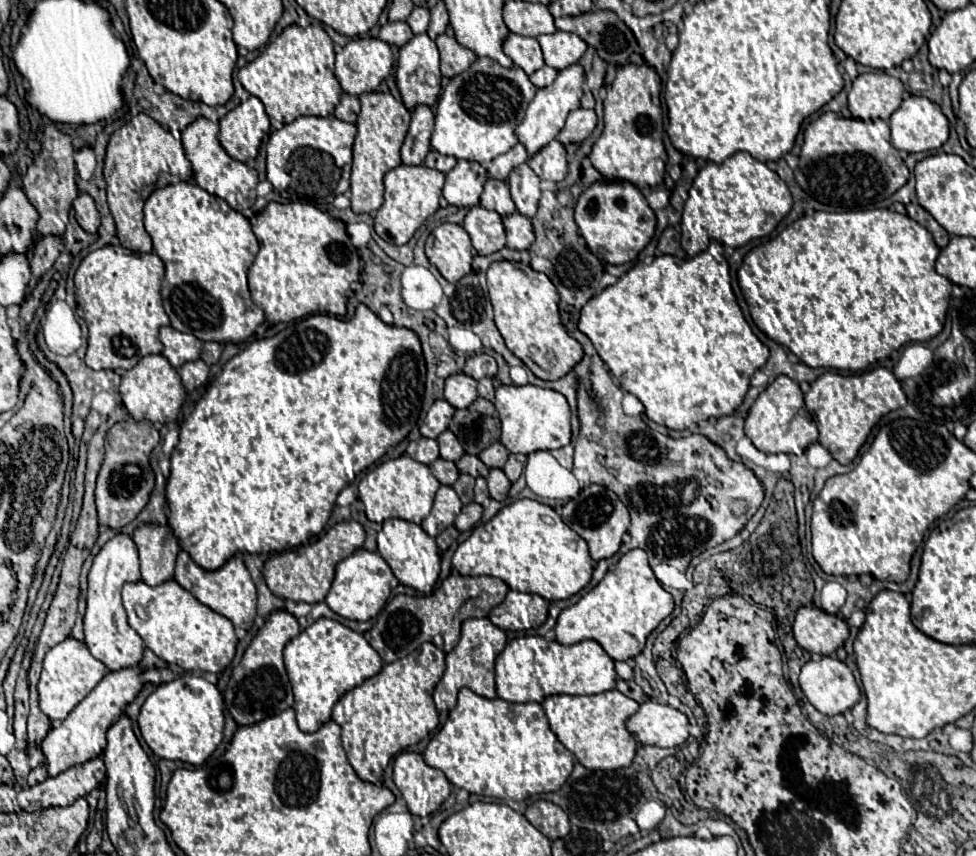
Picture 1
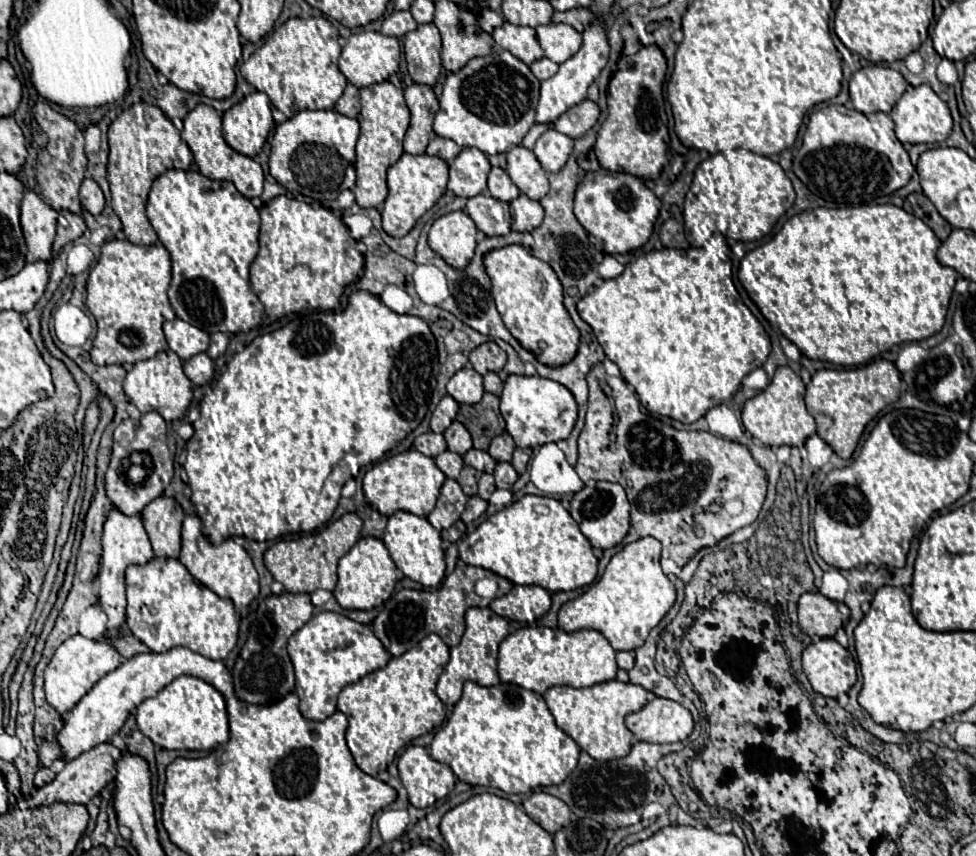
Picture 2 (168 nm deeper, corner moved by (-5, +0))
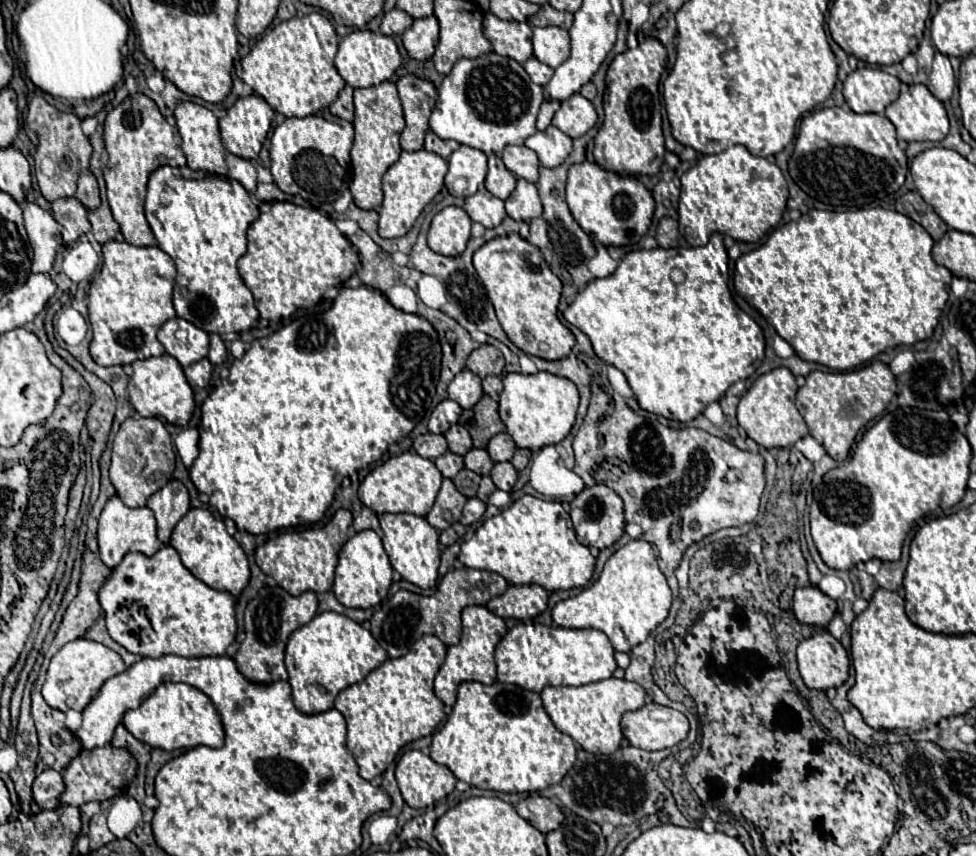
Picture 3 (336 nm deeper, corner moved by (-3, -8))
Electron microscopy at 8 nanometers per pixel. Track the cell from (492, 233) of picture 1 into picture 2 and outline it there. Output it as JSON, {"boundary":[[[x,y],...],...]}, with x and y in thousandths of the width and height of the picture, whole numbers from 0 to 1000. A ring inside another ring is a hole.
{"boundary":[[[491,227],[478,234],[478,252],[497,276],[519,276],[524,271],[522,238],[503,231],[501,227]]]}

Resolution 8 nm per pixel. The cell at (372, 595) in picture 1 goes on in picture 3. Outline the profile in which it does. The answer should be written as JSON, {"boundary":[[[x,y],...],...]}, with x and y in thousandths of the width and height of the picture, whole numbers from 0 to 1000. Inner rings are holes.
{"boundary":[[[370,619],[364,626],[360,626],[347,643],[347,659],[343,664],[341,692],[345,701],[358,710],[382,710],[392,701],[392,687],[397,696],[401,685],[401,671],[403,664],[399,659],[399,652],[394,647],[392,633],[386,626],[386,621]]]}

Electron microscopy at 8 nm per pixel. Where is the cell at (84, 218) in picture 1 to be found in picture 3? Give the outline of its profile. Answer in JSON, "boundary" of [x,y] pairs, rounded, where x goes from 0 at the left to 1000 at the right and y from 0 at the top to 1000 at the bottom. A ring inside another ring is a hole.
{"boundary":[[[85,201],[79,210],[79,224],[77,229],[85,236],[87,243],[99,243],[101,241],[101,217],[95,201]]]}

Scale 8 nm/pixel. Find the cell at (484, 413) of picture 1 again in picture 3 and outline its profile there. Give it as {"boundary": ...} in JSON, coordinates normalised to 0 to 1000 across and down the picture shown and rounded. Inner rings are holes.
{"boundary":[[[499,460],[483,479],[476,479],[470,493],[481,502],[487,523],[497,523],[507,507],[517,502],[509,481],[509,470]]]}

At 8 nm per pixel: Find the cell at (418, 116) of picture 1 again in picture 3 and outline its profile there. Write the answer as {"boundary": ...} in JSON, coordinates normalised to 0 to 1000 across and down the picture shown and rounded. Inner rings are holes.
{"boundary":[[[415,86],[413,91],[407,93],[407,105],[415,133],[411,173],[417,178],[431,175],[435,154],[440,152],[440,133],[448,119],[448,103],[440,93]]]}

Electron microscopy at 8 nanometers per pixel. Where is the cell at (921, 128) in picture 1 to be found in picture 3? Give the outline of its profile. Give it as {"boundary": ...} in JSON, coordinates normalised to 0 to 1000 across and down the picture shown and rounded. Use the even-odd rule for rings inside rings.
{"boundary":[[[925,98],[923,110],[917,119],[913,119],[907,129],[907,136],[915,143],[919,150],[919,161],[927,166],[940,166],[940,164],[966,164],[972,154],[972,140],[966,121],[952,107],[948,98]]]}

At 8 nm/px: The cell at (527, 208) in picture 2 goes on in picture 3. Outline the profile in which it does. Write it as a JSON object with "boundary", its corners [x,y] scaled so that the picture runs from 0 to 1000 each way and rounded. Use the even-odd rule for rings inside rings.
{"boundary":[[[532,208],[526,227],[517,234],[517,245],[524,255],[538,259],[554,252],[556,243],[550,227],[550,217],[546,213],[538,213],[536,208]]]}

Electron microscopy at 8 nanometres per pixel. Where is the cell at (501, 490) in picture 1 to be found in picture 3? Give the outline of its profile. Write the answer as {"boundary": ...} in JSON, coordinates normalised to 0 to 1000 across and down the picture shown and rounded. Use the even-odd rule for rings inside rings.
{"boundary":[[[509,540],[503,549],[503,558],[511,572],[524,575],[524,570],[530,563],[530,549],[526,547],[524,540]]]}

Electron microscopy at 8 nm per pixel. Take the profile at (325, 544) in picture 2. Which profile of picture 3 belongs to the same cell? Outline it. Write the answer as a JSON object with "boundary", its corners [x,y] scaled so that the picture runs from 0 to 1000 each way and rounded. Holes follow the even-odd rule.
{"boundary":[[[345,596],[339,607],[329,617],[313,617],[313,619],[296,619],[288,621],[282,629],[276,629],[261,643],[263,661],[278,673],[288,687],[296,694],[306,696],[308,692],[321,689],[325,694],[337,692],[341,685],[341,668],[345,661],[345,645],[358,629],[358,614],[362,612],[362,603],[358,596]]]}

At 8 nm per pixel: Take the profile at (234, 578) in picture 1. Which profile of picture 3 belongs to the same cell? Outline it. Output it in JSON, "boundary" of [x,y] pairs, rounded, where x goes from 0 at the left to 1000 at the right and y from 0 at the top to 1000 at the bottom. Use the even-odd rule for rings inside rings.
{"boundary":[[[196,593],[177,617],[173,636],[183,645],[188,661],[212,685],[245,696],[245,692],[255,682],[257,668],[253,650],[243,631],[233,624],[228,607],[216,593]]]}

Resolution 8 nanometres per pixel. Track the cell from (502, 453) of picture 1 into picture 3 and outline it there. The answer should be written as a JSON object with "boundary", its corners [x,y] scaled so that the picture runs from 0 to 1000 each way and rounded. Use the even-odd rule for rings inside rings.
{"boundary":[[[513,505],[509,509],[505,509],[501,514],[501,521],[499,521],[499,528],[503,533],[505,540],[517,540],[517,537],[524,537],[526,530],[528,530],[528,516],[526,512],[519,507],[519,505]]]}

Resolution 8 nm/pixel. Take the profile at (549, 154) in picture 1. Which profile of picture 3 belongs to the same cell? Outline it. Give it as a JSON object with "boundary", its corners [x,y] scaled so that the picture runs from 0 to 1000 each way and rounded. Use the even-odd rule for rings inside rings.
{"boundary":[[[563,145],[560,152],[548,154],[546,159],[542,159],[538,164],[538,171],[548,175],[552,182],[552,189],[560,196],[569,196],[577,192],[587,173],[585,161],[579,154],[571,152],[567,145]]]}

